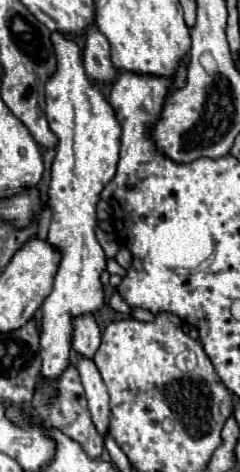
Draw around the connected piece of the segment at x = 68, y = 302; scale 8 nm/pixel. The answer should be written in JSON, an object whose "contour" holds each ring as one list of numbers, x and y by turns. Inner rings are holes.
{"contour":[[51,33,51,43,55,45,57,69,45,85,45,97,49,127,59,141,51,165,49,197,45,205,53,213,47,243,61,253,61,261,55,273,53,291,43,303,41,377,45,385,55,387,67,365,71,365,71,337,75,319,97,313,105,303,101,273,105,271,107,257,95,239,95,205,103,187,115,177,121,125,99,87,87,77,79,45,65,33]]}

